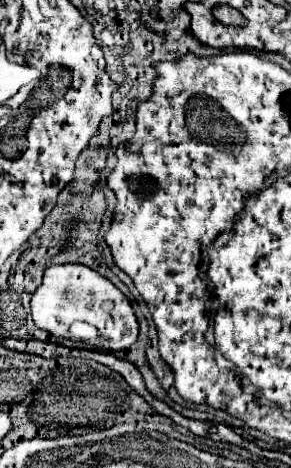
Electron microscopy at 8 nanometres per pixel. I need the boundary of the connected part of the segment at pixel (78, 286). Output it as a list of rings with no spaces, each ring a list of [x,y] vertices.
[[[78,263],[54,265],[44,271],[44,281],[32,297],[32,319],[40,329],[56,337],[70,337],[70,327],[76,321],[88,323],[98,331],[96,347],[104,351],[132,347],[140,329],[128,297],[110,279]]]

